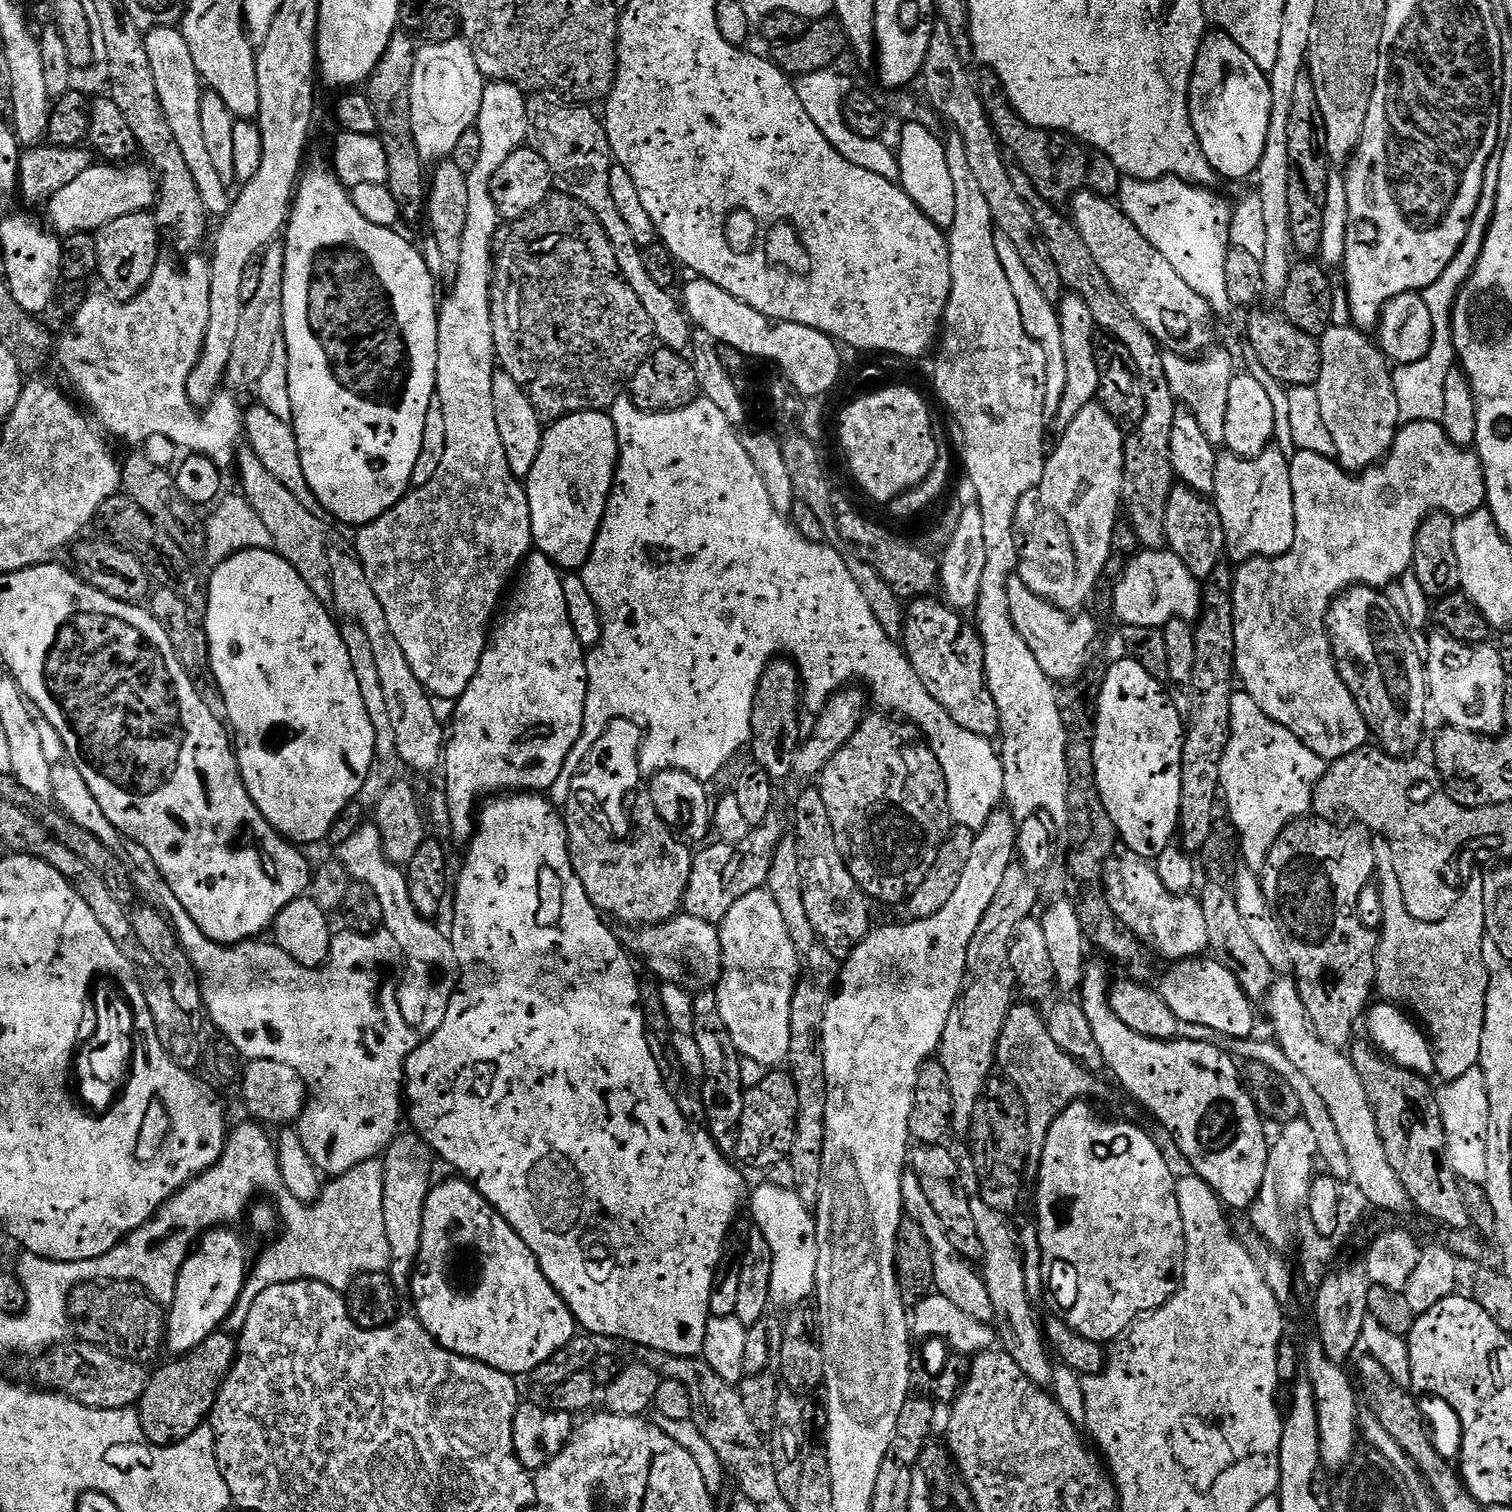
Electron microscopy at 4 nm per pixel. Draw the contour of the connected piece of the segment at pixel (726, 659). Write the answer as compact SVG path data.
M622 394L611 406L610 415L618 430L618 446L620 461L616 463L616 477L612 483L612 493L606 506L606 514L602 526L598 530L598 538L592 547L590 558L582 569L586 582L586 590L590 590L590 598L600 611L602 634L600 642L587 653L588 661L588 697L584 703L584 725L582 734L570 750L570 758L566 758L566 766L562 770L560 780L554 782L550 789L550 799L553 805L564 806L572 796L572 779L576 771L584 764L584 759L592 756L592 747L602 738L609 724L631 722L641 725L646 733L646 743L642 748L642 764L649 768L649 773L655 774L662 770L686 770L686 774L694 774L694 778L705 782L712 779L739 754L745 751L752 738L752 707L754 706L754 690L758 686L758 678L762 678L762 670L768 661L775 660L781 654L791 659L800 671L802 681L802 700L812 714L818 714L826 706L826 702L838 689L851 685L853 682L863 682L870 689L870 696L876 699L877 709L899 714L907 723L915 724L924 733L924 739L932 745L934 754L942 766L942 774L946 774L948 787L948 815L953 825L961 824L967 828L978 830L994 814L1004 800L1004 761L991 739L987 736L970 734L970 730L962 730L938 702L922 686L922 678L914 674L914 666L910 666L908 655L897 641L891 640L878 626L878 618L866 606L866 598L862 598L862 590L858 590L858 582L854 582L850 570L846 570L846 562L839 552L827 542L817 542L802 538L800 531L790 523L789 517L783 512L774 510L774 502L770 502L770 494L766 492L766 482L762 482L762 474L750 462L750 454L742 450L742 442L737 429L728 421L726 414L714 406L714 402L703 398L696 400L690 406L673 412L643 412L632 401L631 395Z

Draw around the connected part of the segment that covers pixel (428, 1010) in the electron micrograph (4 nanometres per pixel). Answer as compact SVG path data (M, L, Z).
M366 822L345 844L339 845L338 859L346 866L357 884L370 886L378 894L378 903L382 905L383 931L394 934L402 957L403 972L400 990L400 1009L406 1022L421 1037L429 1036L446 1019L446 1010L458 991L458 969L454 958L454 946L449 933L418 914L410 898L408 878L401 865L392 863L384 853L382 834L375 823Z

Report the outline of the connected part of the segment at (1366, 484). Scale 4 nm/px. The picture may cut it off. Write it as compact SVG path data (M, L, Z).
M1415 421L1412 424L1404 424L1399 429L1392 443L1388 455L1379 464L1373 464L1365 468L1359 474L1353 474L1346 468L1340 467L1333 457L1322 454L1293 451L1288 465L1290 466L1290 486L1294 486L1294 518L1296 529L1294 530L1294 546L1281 556L1256 556L1252 560L1243 561L1235 569L1232 582L1232 613L1234 614L1234 646L1236 647L1236 675L1243 691L1258 702L1261 710L1274 722L1278 722L1290 734L1294 734L1306 747L1314 750L1314 754L1321 756L1325 762L1331 762L1342 758L1346 754L1354 754L1354 750L1365 747L1369 743L1370 733L1368 724L1364 721L1362 710L1358 710L1354 694L1342 682L1339 672L1336 670L1332 659L1332 643L1326 635L1326 621L1328 619L1328 607L1332 605L1341 592L1347 591L1356 585L1368 585L1371 588L1387 589L1387 584L1399 581L1404 572L1411 569L1412 555L1414 554L1414 538L1418 534L1418 526L1428 517L1429 512L1445 512L1447 516L1459 518L1469 516L1480 508L1485 507L1488 502L1488 491L1486 490L1486 478L1484 477L1484 466L1475 451L1461 446L1453 440L1444 430L1443 423L1434 421Z

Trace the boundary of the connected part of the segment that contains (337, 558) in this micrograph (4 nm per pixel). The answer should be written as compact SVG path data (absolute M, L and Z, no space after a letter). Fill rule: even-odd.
M247 446L241 447L236 453L235 471L240 471L239 491L243 497L248 500L250 506L254 508L255 513L262 518L262 523L270 530L273 539L273 549L298 574L302 574L302 582L314 590L314 594L328 607L328 611L337 617L343 618L348 622L360 624L366 630L366 636L370 638L370 646L374 646L374 662L378 665L378 678L382 682L382 691L386 697L386 707L390 713L390 723L394 726L394 738L396 739L397 757L401 756L410 767L416 772L432 772L441 767L444 762L444 753L446 751L446 728L440 725L440 720L436 717L436 708L433 697L414 678L414 670L410 670L410 662L406 662L406 654L402 654L402 646L398 646L398 638L394 638L394 633L390 630L390 621L386 619L386 610L382 610L382 602L378 602L378 597L374 595L374 589L366 578L366 570L356 553L356 546L353 541L346 539L343 531L339 527L331 528L327 524L329 521L324 516L315 516L266 466L262 464L262 458L254 454L254 450Z

